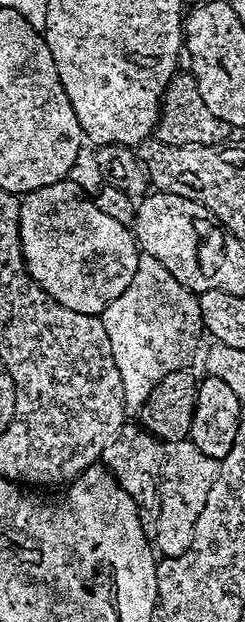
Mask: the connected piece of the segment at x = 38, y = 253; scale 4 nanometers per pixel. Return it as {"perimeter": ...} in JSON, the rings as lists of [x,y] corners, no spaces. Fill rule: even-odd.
{"perimeter":[[[64,178],[53,182],[49,186],[41,186],[37,190],[26,193],[19,202],[19,233],[21,234],[21,250],[23,251],[23,261],[27,264],[27,272],[33,279],[40,284],[44,290],[52,296],[57,302],[61,302],[61,306],[65,306],[69,310],[77,310],[81,314],[89,314],[90,316],[99,316],[107,306],[115,298],[119,298],[126,287],[133,280],[133,276],[137,272],[139,255],[141,249],[135,242],[132,229],[126,224],[115,221],[114,218],[109,218],[109,214],[105,214],[102,210],[97,210],[94,199],[90,195],[86,196],[77,185],[74,184],[74,179]]]}

